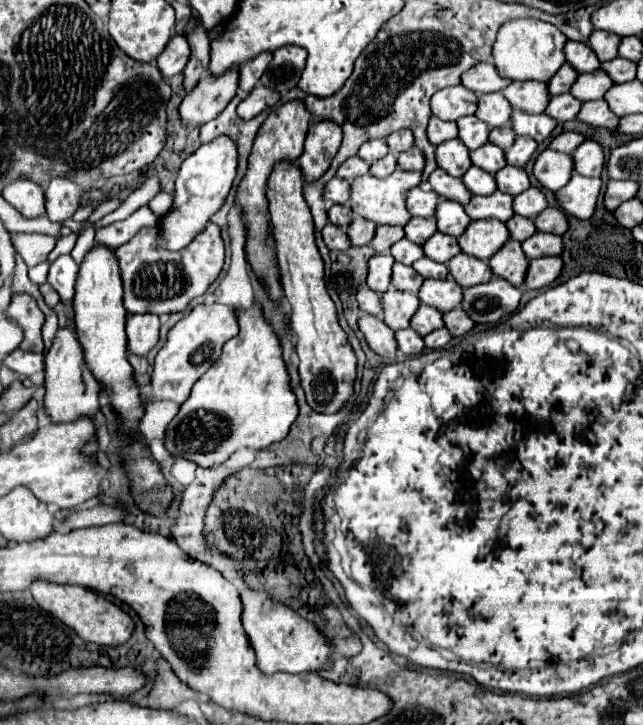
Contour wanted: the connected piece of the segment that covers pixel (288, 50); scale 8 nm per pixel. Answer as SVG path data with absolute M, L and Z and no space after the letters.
M282 46L278 50L274 50L272 62L266 70L266 74L262 74L260 82L266 88L272 88L280 94L286 94L288 90L292 90L304 70L306 64L306 50L298 48L298 46Z

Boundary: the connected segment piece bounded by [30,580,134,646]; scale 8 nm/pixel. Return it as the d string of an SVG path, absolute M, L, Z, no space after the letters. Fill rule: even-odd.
M34 580L34 584L30 586L30 592L34 596L34 600L52 616L60 618L64 624L68 624L70 628L74 628L78 632L78 636L86 642L94 642L94 644L102 644L102 646L118 646L124 644L132 632L134 632L134 622L132 618L114 602L106 600L102 594L90 590L90 588L82 588L82 586L60 586L60 584L50 584L44 580Z

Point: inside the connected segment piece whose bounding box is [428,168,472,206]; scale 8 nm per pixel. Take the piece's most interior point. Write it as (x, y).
(443, 184)

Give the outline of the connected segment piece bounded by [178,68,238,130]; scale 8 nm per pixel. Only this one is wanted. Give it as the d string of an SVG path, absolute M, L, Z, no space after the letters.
M230 68L226 74L218 78L212 76L202 78L178 106L182 126L190 130L210 122L236 96L236 88L238 88L238 68Z

